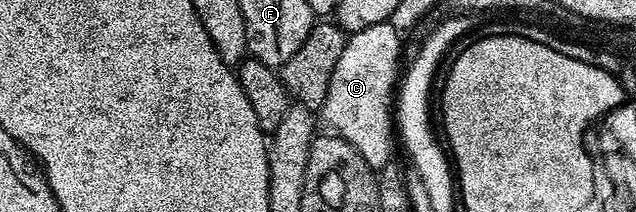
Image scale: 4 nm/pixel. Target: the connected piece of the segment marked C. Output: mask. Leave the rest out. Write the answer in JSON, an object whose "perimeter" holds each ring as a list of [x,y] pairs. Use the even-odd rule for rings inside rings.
{"perimeter":[[[383,21],[382,23],[374,23],[374,27],[366,27],[362,31],[358,31],[357,33],[351,34],[351,36],[349,36],[347,38],[347,40],[345,40],[345,42],[344,42],[344,50],[342,51],[342,59],[338,59],[338,67],[334,67],[334,75],[332,75],[330,77],[330,87],[326,91],[326,99],[324,100],[324,105],[318,111],[319,116],[322,118],[322,121],[323,121],[322,116],[324,116],[325,123],[328,124],[330,128],[332,128],[329,130],[331,130],[331,132],[333,134],[335,134],[335,136],[341,137],[342,139],[346,139],[346,143],[350,143],[352,146],[354,146],[354,148],[356,148],[356,150],[358,151],[358,155],[362,155],[362,159],[366,159],[366,163],[374,171],[379,171],[379,170],[383,169],[384,166],[388,164],[390,158],[393,156],[393,153],[392,153],[392,133],[393,133],[393,137],[394,137],[394,90],[397,88],[397,85],[398,85],[398,72],[396,73],[396,68],[398,68],[400,65],[400,37],[401,37],[401,34],[388,21]]]}

